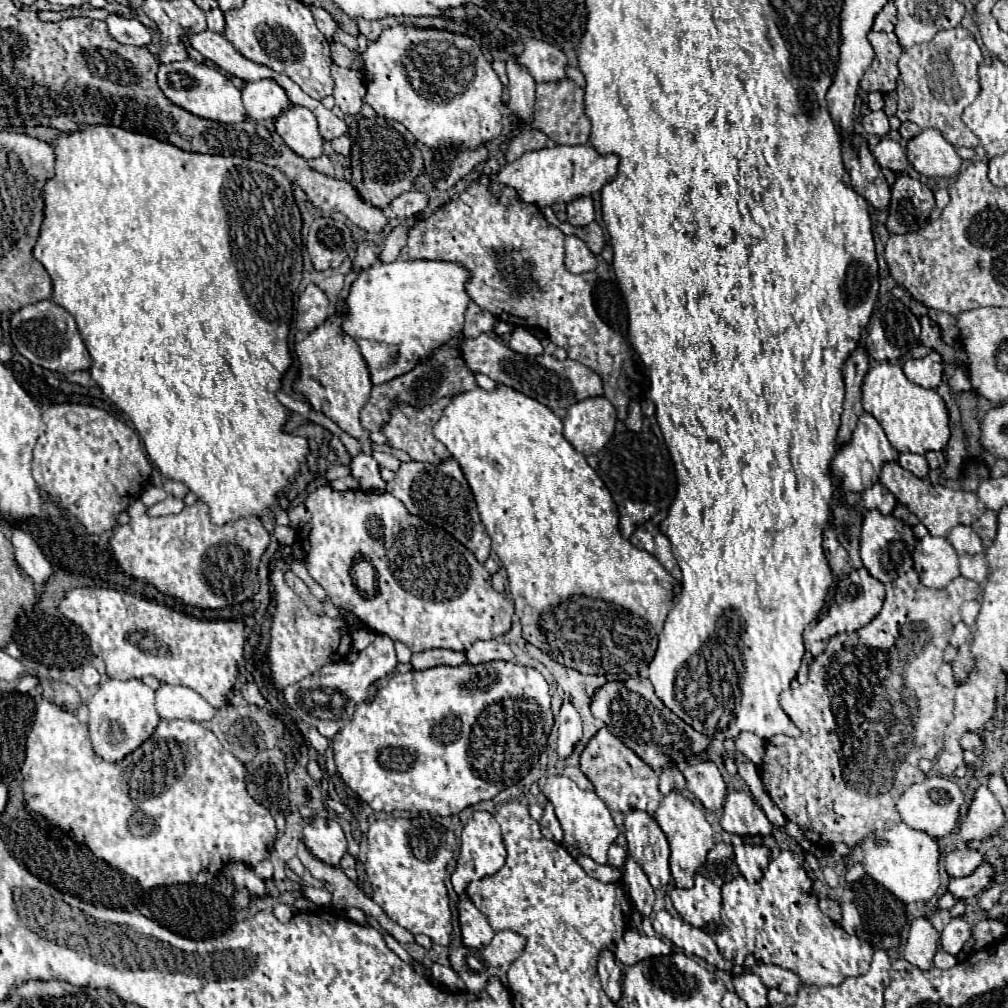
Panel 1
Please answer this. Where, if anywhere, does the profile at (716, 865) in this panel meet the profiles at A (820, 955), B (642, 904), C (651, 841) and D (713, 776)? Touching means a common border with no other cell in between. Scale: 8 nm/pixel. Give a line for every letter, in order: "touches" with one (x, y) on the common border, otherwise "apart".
A: touches (730, 880)
B: apart
C: apart
D: apart

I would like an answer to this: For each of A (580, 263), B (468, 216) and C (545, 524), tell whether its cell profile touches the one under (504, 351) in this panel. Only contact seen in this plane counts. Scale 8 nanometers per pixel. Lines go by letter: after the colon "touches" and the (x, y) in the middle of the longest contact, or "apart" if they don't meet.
A: apart
B: touches (592, 369)
C: touches (526, 395)

